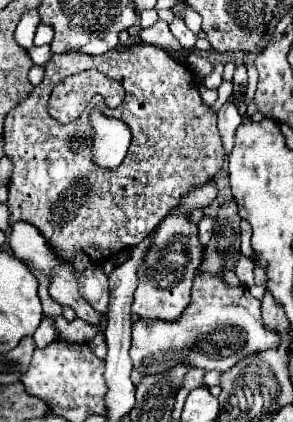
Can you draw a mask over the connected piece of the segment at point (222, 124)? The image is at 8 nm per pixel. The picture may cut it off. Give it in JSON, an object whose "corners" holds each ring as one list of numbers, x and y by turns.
{"corners":[[227,101,227,103,217,111,217,115,219,115,217,127,219,127,219,133,221,133,225,157,227,157,227,155,231,153,231,149,233,149,235,129,239,127,239,123,241,123,243,119,241,119,241,115,239,115,239,111,237,111,237,107,235,107,233,101]]}

